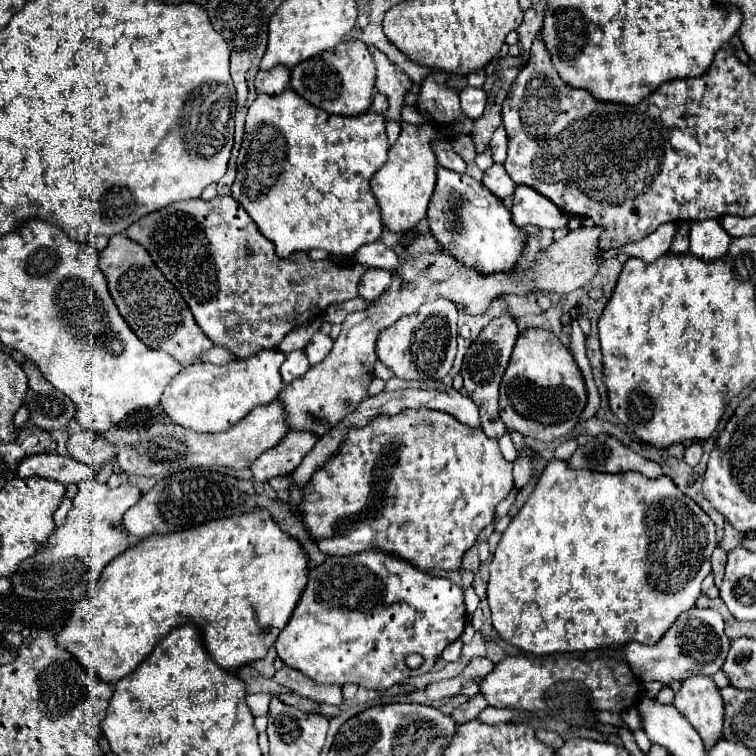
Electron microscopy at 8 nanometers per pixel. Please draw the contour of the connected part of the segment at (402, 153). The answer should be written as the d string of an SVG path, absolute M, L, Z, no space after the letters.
M401 123L401 135L397 143L389 149L387 163L371 179L371 189L379 201L383 225L387 229L409 231L425 217L429 199L437 183L439 163L431 143L439 137L439 133L441 129L435 123L423 123L423 125Z

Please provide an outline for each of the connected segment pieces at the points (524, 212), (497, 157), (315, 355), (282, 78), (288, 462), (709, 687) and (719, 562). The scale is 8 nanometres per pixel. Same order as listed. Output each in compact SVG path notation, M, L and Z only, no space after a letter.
M519 185L513 195L513 223L519 227L525 225L535 225L535 227L549 227L549 229L559 229L567 225L569 217L551 205L547 197L537 193L535 189L527 185Z
M499 127L493 133L489 147L491 147L491 153L493 153L493 161L495 163L503 163L505 157L507 157L507 133L505 133L503 127Z
M317 331L317 333L311 337L311 341L309 341L307 349L305 349L305 353L307 353L307 357L309 357L309 363L311 363L311 365L317 365L319 361L323 361L323 359L327 357L327 353L331 351L331 347L333 347L333 339L331 339L329 335Z
M275 65L269 71L259 71L255 79L255 87L259 93L277 95L279 91L289 87L289 69L285 65Z
M289 431L275 447L265 451L261 457L255 459L251 465L251 473L255 481L269 481L279 475L293 473L303 457L311 451L317 437L311 433L293 433Z
M687 677L675 693L675 709L703 737L707 749L721 739L723 729L723 699L713 677Z
M717 547L711 557L712 573L714 575L714 583L717 587L719 587L723 581L726 562L727 552Z

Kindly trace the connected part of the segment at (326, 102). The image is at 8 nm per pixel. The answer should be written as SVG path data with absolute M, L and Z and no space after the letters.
M343 41L339 43L335 49L331 51L323 51L307 61L303 61L301 65L295 65L291 69L291 87L303 97L307 99L311 105L327 111L327 113L335 113L335 115L361 115L365 111L371 109L371 99L373 99L373 89L375 89L375 63L373 63L373 55L367 49L367 45L363 41Z

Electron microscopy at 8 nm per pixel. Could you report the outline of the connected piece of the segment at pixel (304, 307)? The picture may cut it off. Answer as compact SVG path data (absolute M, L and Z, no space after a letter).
M215 197L211 201L189 199L173 203L139 219L125 231L125 235L149 251L155 265L187 301L203 333L207 333L215 345L227 347L239 359L251 357L261 349L275 349L289 331L303 325L303 321L311 321L315 313L323 313L333 303L355 299L359 281L367 271L367 267L361 263L343 267L329 259L311 261L307 253L297 253L287 259L277 257L273 243L257 229L253 219L233 197Z

